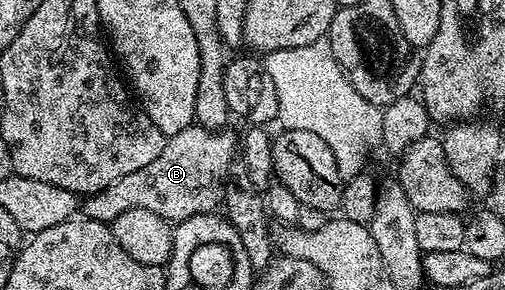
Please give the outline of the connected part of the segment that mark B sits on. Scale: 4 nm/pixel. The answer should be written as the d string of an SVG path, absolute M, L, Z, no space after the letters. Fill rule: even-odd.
M194 124L183 128L183 132L168 135L163 152L159 152L151 164L139 168L139 172L127 172L127 176L115 180L115 184L107 184L107 188L88 195L83 202L84 217L111 224L115 216L130 208L147 208L147 212L155 212L155 216L163 216L176 224L191 216L214 213L225 197L225 179L239 146L231 131L229 128L204 130Z

